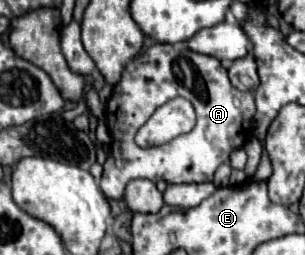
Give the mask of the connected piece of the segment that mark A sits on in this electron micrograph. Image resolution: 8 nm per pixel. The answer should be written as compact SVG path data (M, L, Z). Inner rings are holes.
M154 44L126 66L122 80L114 86L114 92L112 92L110 100L106 102L106 122L108 122L112 142L110 142L110 156L104 164L104 172L100 178L100 188L106 194L106 198L122 200L126 184L136 178L148 178L152 182L166 180L170 184L212 182L216 168L224 162L228 162L230 152L244 146L244 142L248 140L248 128L252 128L254 114L256 114L254 94L234 88L228 80L228 70L220 64L220 60L216 60L214 56L194 52L186 44L166 44L166 46ZM176 96L182 96L192 102L192 106L196 110L196 118L198 118L196 126L188 134L182 134L164 146L140 148L134 142L138 128L146 124L146 120L154 114L156 108L160 108L162 104L166 104L168 100L172 100Z

